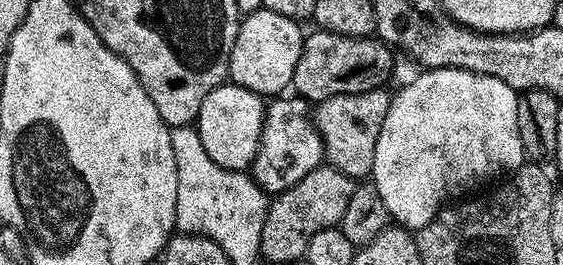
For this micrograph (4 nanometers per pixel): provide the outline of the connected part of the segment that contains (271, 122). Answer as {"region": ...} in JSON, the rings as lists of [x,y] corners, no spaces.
{"region":[[[273,97],[268,100],[265,124],[261,126],[261,144],[257,146],[257,155],[253,158],[251,168],[253,182],[266,193],[280,193],[287,190],[291,185],[295,185],[295,181],[303,181],[303,177],[307,177],[311,169],[322,166],[323,163],[321,131],[313,128],[313,123],[309,120],[310,104],[300,97],[285,98]]]}

